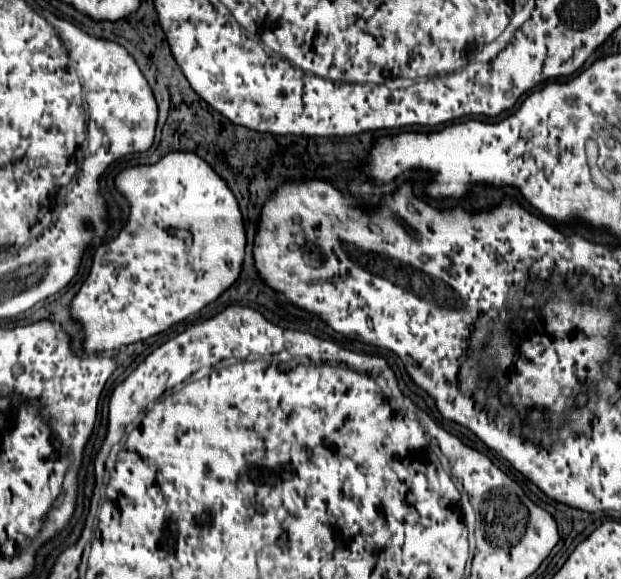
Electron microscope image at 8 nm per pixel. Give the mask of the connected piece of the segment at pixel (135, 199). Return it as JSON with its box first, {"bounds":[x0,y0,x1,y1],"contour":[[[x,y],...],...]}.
{"bounds":[71,152,247,352],"contour":[[[169,152],[153,166],[127,168],[117,176],[117,188],[129,196],[131,214],[119,236],[97,248],[93,268],[71,304],[73,318],[85,326],[85,348],[93,352],[145,340],[197,314],[237,280],[247,244],[233,192],[193,152]]]}

